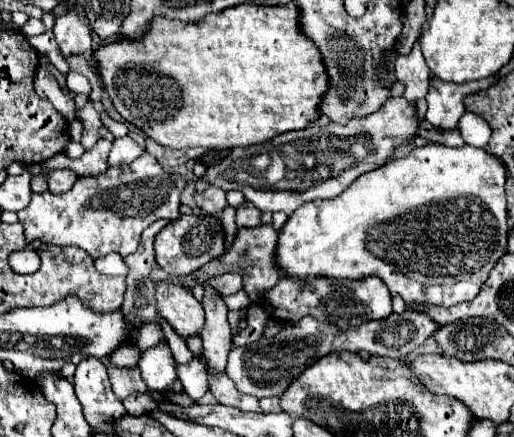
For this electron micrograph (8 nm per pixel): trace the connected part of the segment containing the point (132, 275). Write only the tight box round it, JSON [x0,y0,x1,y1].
[120,222,168,328]

